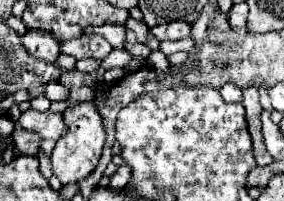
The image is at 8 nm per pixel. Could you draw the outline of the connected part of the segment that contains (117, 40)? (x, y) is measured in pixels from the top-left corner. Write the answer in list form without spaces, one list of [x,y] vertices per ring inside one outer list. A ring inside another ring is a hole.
[[[99,26],[99,28],[89,28],[85,30],[85,34],[103,34],[111,44],[115,44],[115,48],[125,48],[125,34],[127,34],[127,28],[125,26]]]

